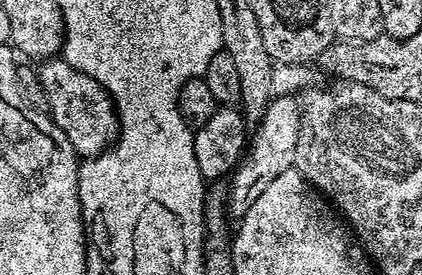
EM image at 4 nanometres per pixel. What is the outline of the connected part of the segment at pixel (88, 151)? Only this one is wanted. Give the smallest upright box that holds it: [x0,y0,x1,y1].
[38,57,120,159]

